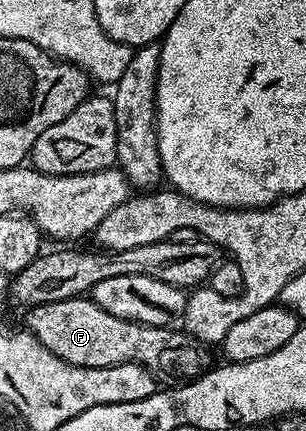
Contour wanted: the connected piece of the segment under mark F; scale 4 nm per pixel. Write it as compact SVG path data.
M81 295L62 299L54 303L42 303L33 305L27 310L27 329L35 335L38 343L46 347L54 355L58 355L66 363L77 365L78 367L114 367L122 363L138 363L145 365L152 370L153 374L169 373L176 379L195 379L205 372L204 365L205 346L194 337L189 337L187 332L179 331L172 327L161 327L159 325L143 325L137 321L127 321L118 319L118 315L110 315L110 311L102 311L98 303L94 303L87 296Z

